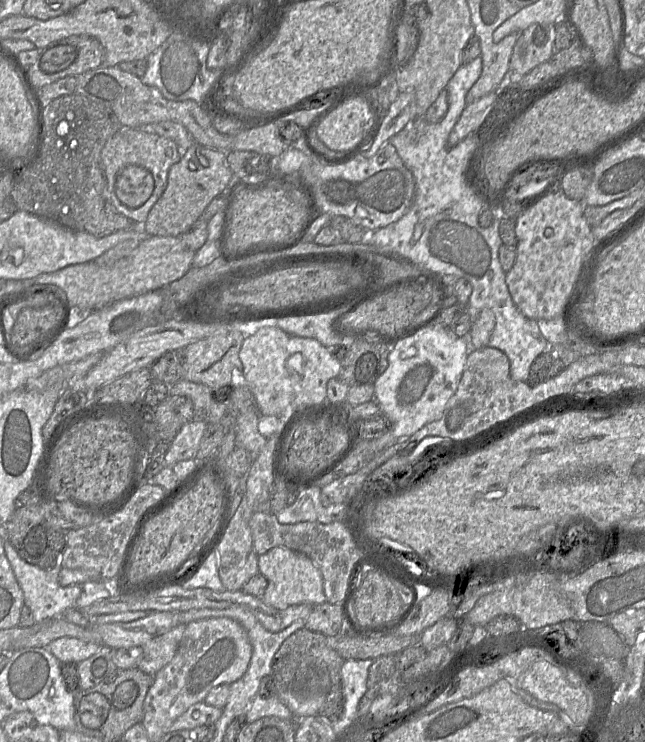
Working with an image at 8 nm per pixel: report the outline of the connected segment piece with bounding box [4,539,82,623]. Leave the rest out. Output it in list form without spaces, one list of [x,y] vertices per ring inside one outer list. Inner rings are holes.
[[[4,539],[4,550],[23,592],[24,603],[31,610],[36,623],[52,618],[61,618],[66,609],[75,607],[82,587],[80,585],[61,586],[58,582],[61,566],[43,569],[28,563],[18,554],[8,539]]]

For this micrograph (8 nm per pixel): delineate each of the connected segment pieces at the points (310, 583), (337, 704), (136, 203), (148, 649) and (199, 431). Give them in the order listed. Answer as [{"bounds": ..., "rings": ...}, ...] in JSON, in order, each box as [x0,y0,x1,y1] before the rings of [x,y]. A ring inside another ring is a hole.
[{"bounds":[258,547,327,609],"rings":[[[275,547],[258,557],[258,569],[268,582],[261,599],[271,607],[286,609],[291,605],[316,606],[327,602],[321,572],[314,562],[303,553],[286,547]]]},{"bounds":[272,628,345,718],"rings":[[[307,628],[300,629],[289,636],[274,656],[272,665],[273,694],[278,698],[278,692],[283,690],[290,691],[295,696],[308,696],[315,692],[324,692],[326,702],[321,711],[321,715],[326,718],[337,718],[342,709],[342,688],[340,669],[345,659],[327,644],[327,637],[321,633],[312,632]]]},{"bounds":[101,127,183,225],"rings":[[[121,127],[107,140],[101,151],[109,202],[119,213],[136,222],[136,225],[143,225],[167,186],[171,166],[182,155],[183,150],[168,138],[139,129]]]},{"bounds":[138,623,186,675],"rings":[[[180,623],[166,633],[156,636],[141,647],[141,660],[138,669],[155,675],[175,656],[186,624]]]},{"bounds":[164,420,207,468],"rings":[[[195,420],[184,424],[169,445],[165,455],[164,467],[172,468],[177,462],[194,459],[200,447],[207,424]]]}]

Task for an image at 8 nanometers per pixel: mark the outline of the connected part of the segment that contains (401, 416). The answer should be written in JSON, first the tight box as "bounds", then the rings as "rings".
{"bounds":[369,320,468,454],"rings":[[[440,320],[436,324],[423,328],[419,330],[417,333],[415,333],[414,335],[397,342],[388,355],[388,368],[382,373],[382,375],[378,378],[378,380],[374,384],[375,386],[374,400],[379,405],[383,416],[390,423],[390,429],[383,436],[375,438],[375,439],[371,439],[372,445],[371,445],[371,448],[369,449],[369,454],[378,454],[379,452],[396,444],[398,441],[405,441],[406,439],[408,439],[410,436],[415,434],[417,431],[419,431],[422,427],[424,427],[428,423],[431,423],[433,421],[440,419],[445,410],[447,402],[457,390],[458,384],[461,380],[463,371],[465,369],[467,357],[468,357],[468,337],[456,336],[454,333],[451,332],[449,327],[443,326]]]}

